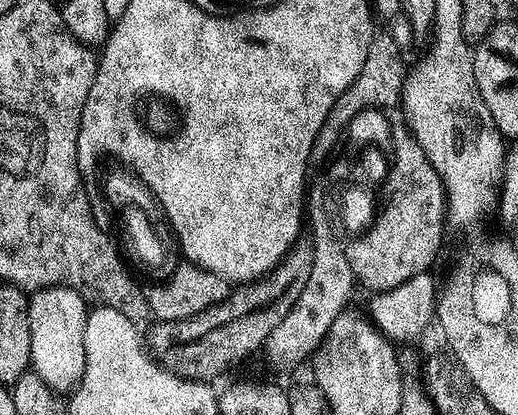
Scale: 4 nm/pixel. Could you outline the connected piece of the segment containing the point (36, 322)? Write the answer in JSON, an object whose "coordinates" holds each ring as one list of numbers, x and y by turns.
{"coordinates":[[50,286,44,290,34,291,29,298,29,320,31,321,31,364,30,369,50,390,53,384,61,384,61,392,74,391,83,377,85,368,85,324,89,313,88,303,82,294,70,286]]}

